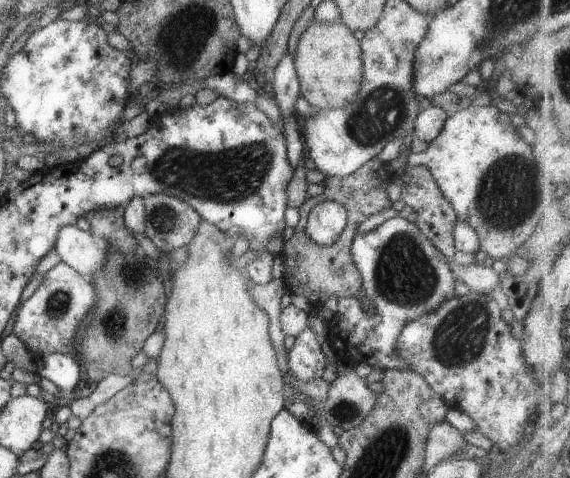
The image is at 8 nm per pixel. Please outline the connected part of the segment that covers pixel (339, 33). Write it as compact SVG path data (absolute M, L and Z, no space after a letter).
M315 22L297 41L293 63L300 95L313 108L343 108L359 91L362 82L362 57L360 42L352 31L340 22Z

